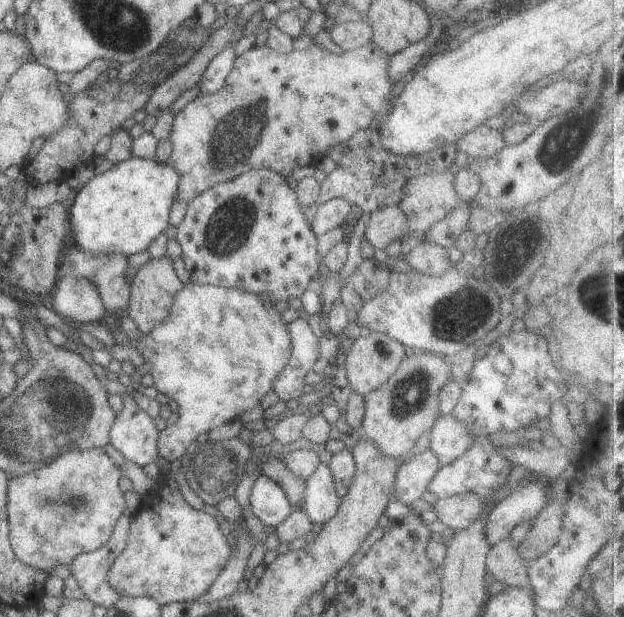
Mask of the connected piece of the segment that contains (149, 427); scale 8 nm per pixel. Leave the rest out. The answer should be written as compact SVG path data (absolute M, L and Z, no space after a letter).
M128 394L122 396L123 406L109 428L109 445L126 461L143 467L157 456L157 428L153 420L138 408Z

